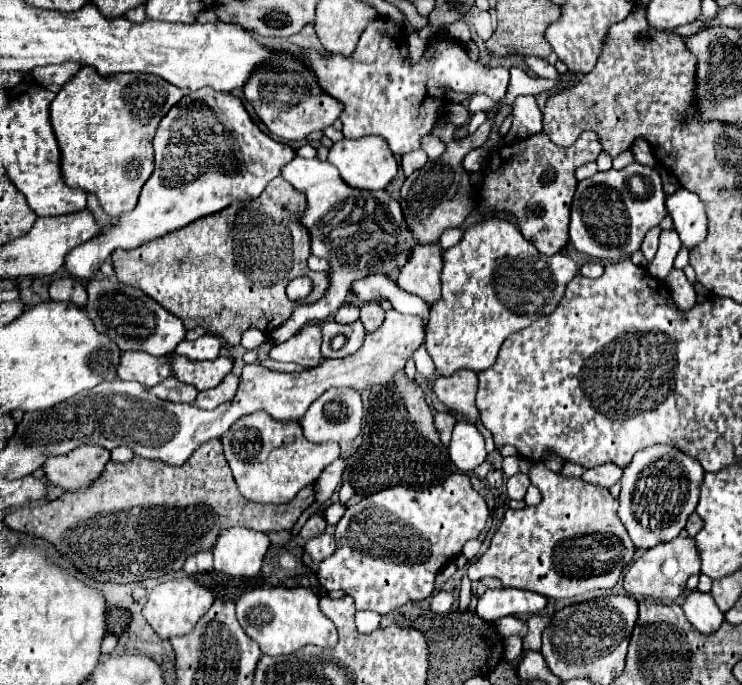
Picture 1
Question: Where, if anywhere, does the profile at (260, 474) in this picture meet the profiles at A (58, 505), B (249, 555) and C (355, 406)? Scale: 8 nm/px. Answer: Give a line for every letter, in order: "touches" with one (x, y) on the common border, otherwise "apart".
A: touches (243, 495)
B: apart
C: touches (314, 442)

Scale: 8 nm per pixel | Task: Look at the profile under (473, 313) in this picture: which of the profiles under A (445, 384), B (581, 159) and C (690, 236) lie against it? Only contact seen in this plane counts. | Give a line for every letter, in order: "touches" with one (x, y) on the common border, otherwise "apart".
A: touches (459, 370)
B: touches (522, 234)
C: apart

